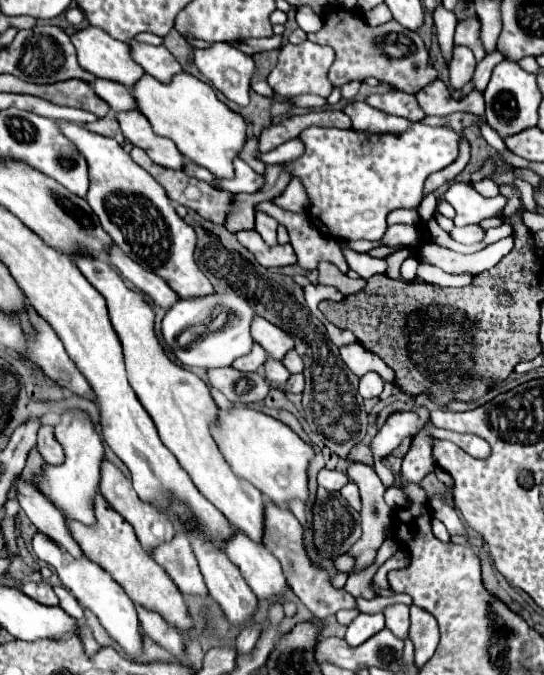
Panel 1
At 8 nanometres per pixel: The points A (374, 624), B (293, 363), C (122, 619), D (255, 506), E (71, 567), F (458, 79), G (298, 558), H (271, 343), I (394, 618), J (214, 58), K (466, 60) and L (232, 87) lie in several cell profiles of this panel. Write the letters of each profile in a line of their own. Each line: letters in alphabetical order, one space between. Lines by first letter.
A
B
C E
D
F K
G
H
I
J L

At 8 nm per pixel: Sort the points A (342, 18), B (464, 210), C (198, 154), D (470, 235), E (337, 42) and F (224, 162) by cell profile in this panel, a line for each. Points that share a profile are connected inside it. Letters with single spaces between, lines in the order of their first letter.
A E
B
C F
D

